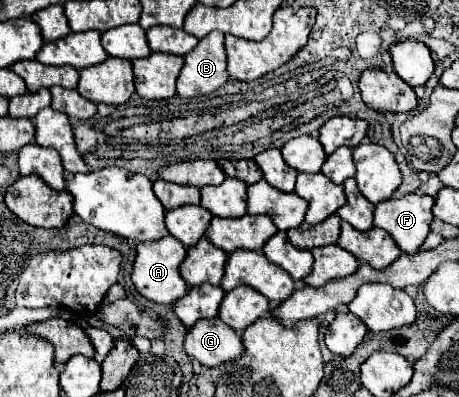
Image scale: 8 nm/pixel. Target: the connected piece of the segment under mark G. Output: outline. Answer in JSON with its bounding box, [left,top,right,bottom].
[185,317,245,367]

